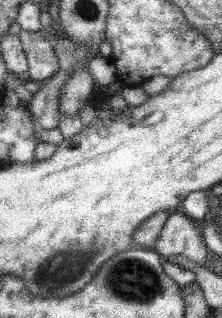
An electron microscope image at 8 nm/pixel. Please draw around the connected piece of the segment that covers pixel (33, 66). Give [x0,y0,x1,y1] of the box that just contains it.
[17,30,58,83]

